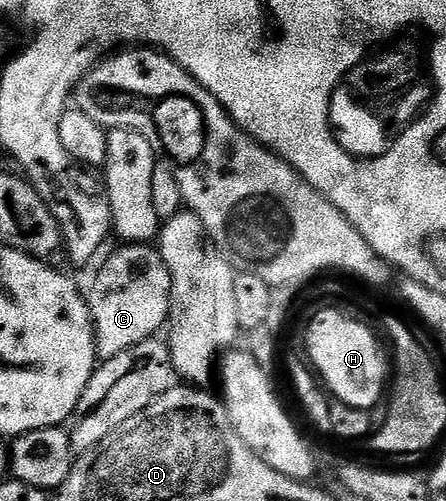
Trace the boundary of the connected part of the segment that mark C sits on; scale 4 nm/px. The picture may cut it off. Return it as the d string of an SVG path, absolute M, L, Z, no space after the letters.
M124 243L123 248L119 248L115 253L112 254L111 257L108 258L107 261L104 262L103 265L99 268L99 273L95 276L95 281L91 284L91 296L89 292L89 303L91 305L91 324L95 328L95 350L96 353L103 360L108 360L109 358L113 358L117 354L121 354L125 350L129 350L133 346L137 346L141 342L145 342L146 340L152 339L156 335L155 332L159 327L166 325L168 323L169 317L171 315L171 279L169 278L169 270L165 266L165 262L163 261L163 255L160 254L158 247L152 246L150 243L146 244L129 244Z

